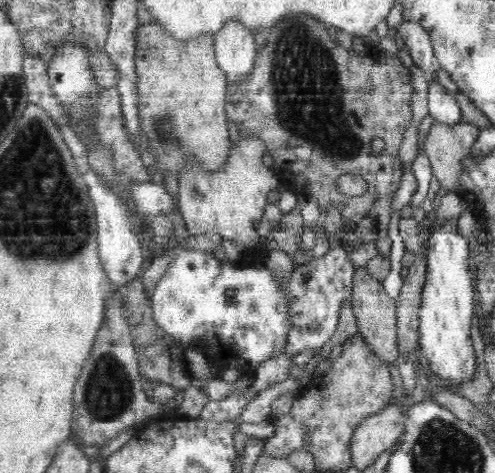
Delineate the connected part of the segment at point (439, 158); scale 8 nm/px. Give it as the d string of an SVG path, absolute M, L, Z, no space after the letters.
M433 124L424 141L424 154L428 156L433 175L445 189L459 186L463 162L471 154L471 148L479 137L477 126Z

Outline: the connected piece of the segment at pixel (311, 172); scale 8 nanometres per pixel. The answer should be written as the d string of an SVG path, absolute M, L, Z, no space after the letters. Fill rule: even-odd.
M290 14L288 18L282 18L280 22L276 22L276 26L272 26L270 30L264 30L264 33L266 42L264 42L264 46L260 46L259 49L256 48L256 60L254 60L252 72L241 82L228 83L225 106L227 118L236 124L238 130L243 130L243 134L248 134L248 130L251 130L252 134L259 135L259 138L263 139L266 154L272 156L274 161L273 172L280 182L290 185L290 190L295 194L311 194L320 205L320 213L329 211L330 208L339 209L338 212L340 212L342 219L352 221L350 224L356 229L356 226L372 210L375 200L392 198L400 186L403 173L400 144L402 144L406 128L412 122L412 94L416 94L416 86L412 86L412 78L416 78L416 74L412 74L412 70L409 70L408 66L404 66L396 54L380 50L377 46L365 45L364 50L348 50L348 46L341 46L340 42L336 41L332 26L324 26L323 22L319 22L318 18L313 18L310 14ZM374 138L381 138L384 141L385 149L381 153L372 151L371 142ZM344 174L362 176L367 182L367 191L361 196L353 198L340 193L336 180Z

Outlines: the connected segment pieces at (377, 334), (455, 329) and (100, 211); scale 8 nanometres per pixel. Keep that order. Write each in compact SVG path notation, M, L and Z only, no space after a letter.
M368 267L357 269L353 279L353 295L350 298L354 316L358 325L358 334L366 341L368 347L372 348L376 356L384 362L396 362L399 356L397 339L396 301L391 298L380 281L372 279Z
M442 222L434 234L425 239L428 268L418 311L422 357L432 364L432 370L448 382L462 382L474 376L476 354L470 338L474 318L474 284L470 276L469 239L458 234L450 222Z
M94 185L88 189L90 201L96 214L97 223L97 247L103 270L111 280L115 288L136 280L142 264L144 264L144 252L135 232L132 231L132 222L129 222L128 210L124 209L120 198L116 197L108 187Z

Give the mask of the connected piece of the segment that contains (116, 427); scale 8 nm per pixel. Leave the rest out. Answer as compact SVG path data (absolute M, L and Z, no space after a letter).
M116 292L107 302L106 320L100 325L90 356L84 361L73 392L72 437L82 446L102 446L128 427L146 418L159 417L167 407L150 401L142 388L137 351L131 327L123 316L122 300Z

